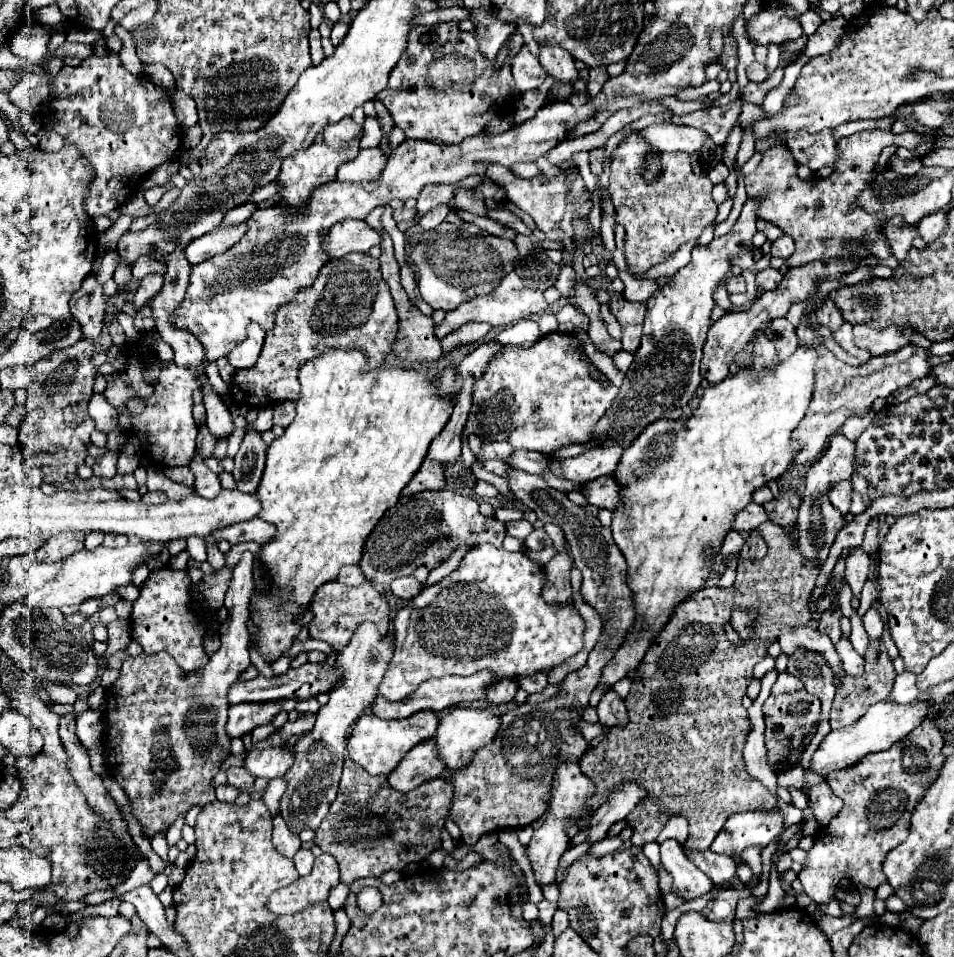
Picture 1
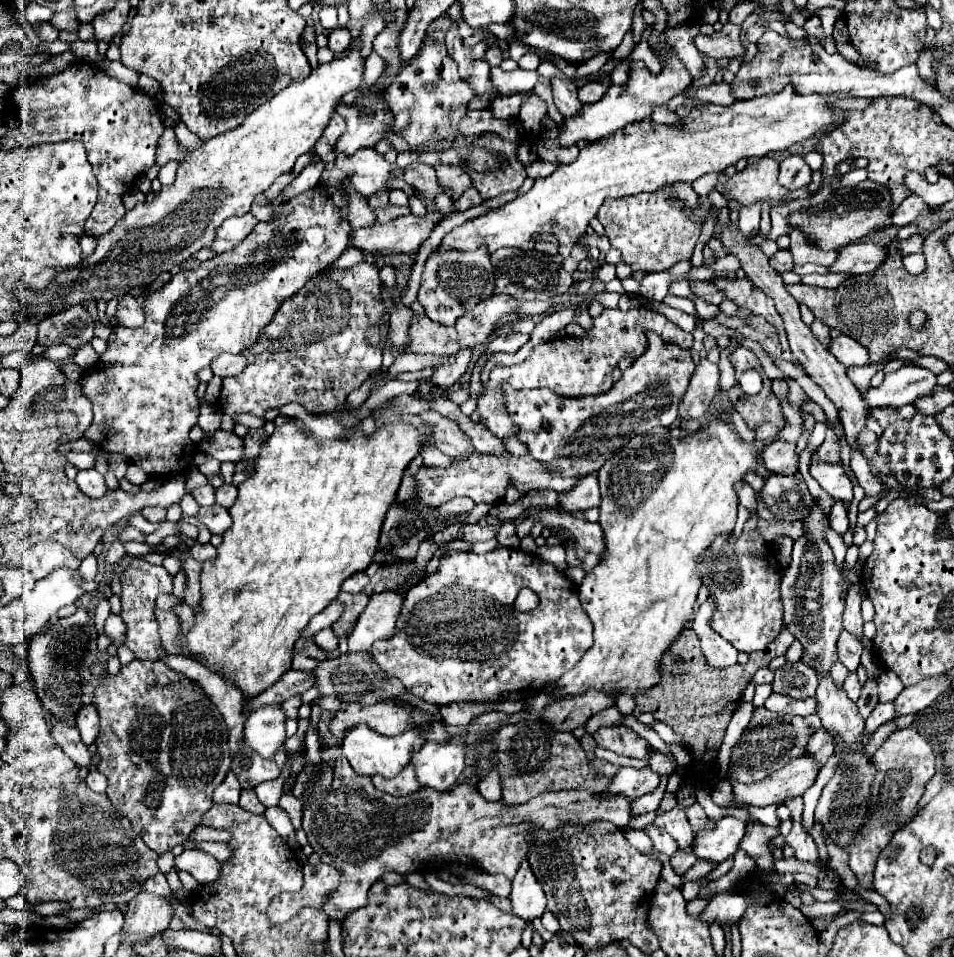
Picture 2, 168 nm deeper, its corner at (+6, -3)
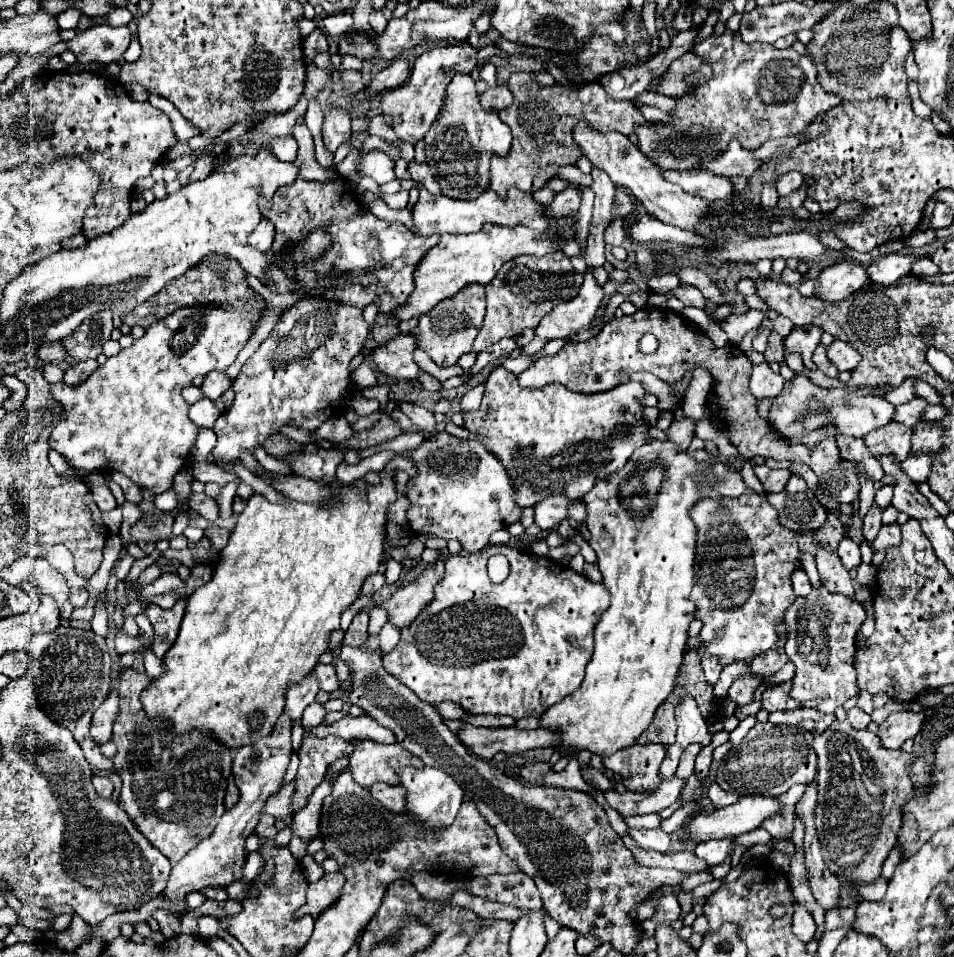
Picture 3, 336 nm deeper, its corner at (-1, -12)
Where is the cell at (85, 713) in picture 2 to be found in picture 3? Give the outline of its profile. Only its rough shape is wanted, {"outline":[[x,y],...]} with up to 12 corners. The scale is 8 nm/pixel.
{"outline":[[118,694],[108,698],[94,712],[90,734],[98,744],[112,738]]}

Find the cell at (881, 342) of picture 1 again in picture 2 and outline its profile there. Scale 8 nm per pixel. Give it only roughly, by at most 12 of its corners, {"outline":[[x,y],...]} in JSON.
{"outline":[[849,335],[829,349],[845,367],[869,363],[867,349]]}

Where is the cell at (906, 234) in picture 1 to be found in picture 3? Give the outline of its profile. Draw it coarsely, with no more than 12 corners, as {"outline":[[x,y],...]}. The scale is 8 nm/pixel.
{"outline":[[838,262],[818,274],[814,296],[840,302],[866,284],[862,266]]}

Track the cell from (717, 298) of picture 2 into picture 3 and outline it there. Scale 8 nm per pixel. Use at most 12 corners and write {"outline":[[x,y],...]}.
{"outline":[[678,284],[668,296],[684,306],[704,308],[706,298],[698,288]]}

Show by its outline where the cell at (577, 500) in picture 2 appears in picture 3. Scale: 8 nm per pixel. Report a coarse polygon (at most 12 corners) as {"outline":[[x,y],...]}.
{"outline":[[562,494],[534,506],[534,524],[552,530],[568,518],[568,500]]}

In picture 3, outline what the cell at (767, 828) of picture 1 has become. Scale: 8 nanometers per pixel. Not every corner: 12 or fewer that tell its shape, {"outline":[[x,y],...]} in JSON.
{"outline":[[732,838],[710,840],[696,846],[696,856],[708,866],[720,864]]}

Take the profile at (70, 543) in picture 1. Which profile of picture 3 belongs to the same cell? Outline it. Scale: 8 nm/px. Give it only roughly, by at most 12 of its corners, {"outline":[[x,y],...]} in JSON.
{"outline":[[44,558],[36,560],[32,580],[40,594],[68,600],[64,576]]}

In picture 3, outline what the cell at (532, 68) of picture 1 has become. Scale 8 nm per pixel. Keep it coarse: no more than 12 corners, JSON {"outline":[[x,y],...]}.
{"outline":[[494,86],[480,94],[488,110],[504,110],[512,104],[508,86]]}

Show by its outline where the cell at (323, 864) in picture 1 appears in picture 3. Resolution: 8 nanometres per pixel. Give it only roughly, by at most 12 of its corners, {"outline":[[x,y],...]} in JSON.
{"outline":[[340,872],[324,874],[306,892],[296,916],[318,918],[336,904],[344,886]]}

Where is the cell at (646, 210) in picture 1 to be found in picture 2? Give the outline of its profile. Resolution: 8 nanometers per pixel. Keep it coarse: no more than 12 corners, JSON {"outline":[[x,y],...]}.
{"outline":[[675,181],[597,217],[633,273],[691,259],[701,197]]}

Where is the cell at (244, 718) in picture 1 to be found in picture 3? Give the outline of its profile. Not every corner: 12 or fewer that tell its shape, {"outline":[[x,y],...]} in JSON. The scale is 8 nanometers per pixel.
{"outline":[[318,664],[312,674],[320,688],[334,692],[342,686],[332,664]]}

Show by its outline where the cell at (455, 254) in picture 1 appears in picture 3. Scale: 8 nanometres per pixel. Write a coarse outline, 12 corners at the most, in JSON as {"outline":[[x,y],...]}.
{"outline":[[482,284],[466,286],[412,330],[438,366],[474,352],[486,308]]}

